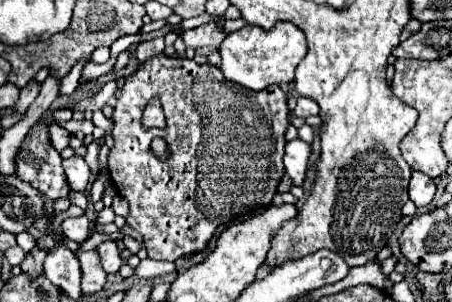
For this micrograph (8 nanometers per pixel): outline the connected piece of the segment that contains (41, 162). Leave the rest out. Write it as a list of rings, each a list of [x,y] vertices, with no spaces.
[[[37,123],[33,133],[25,137],[21,157],[17,157],[17,177],[43,193],[45,201],[57,201],[69,195],[61,161],[61,155],[49,143],[47,127]]]

